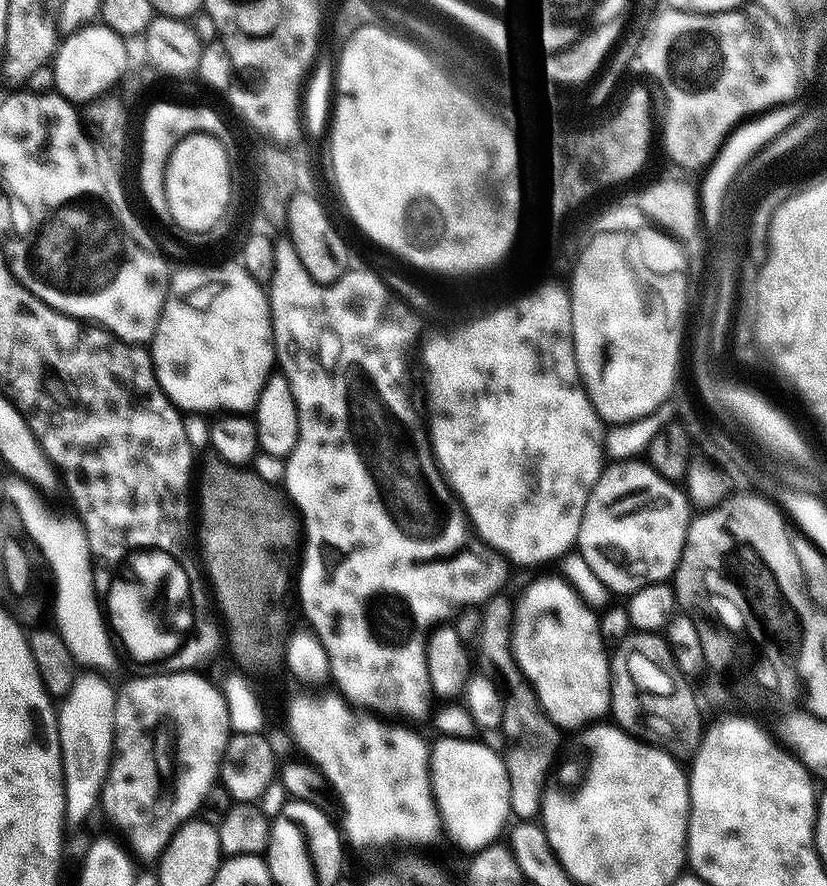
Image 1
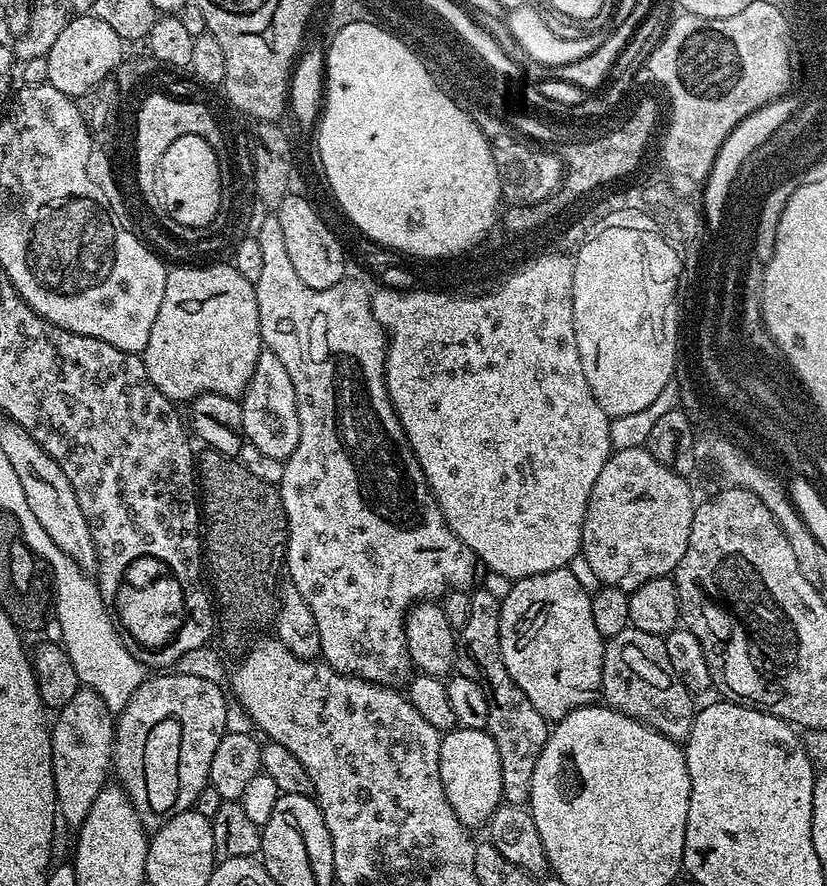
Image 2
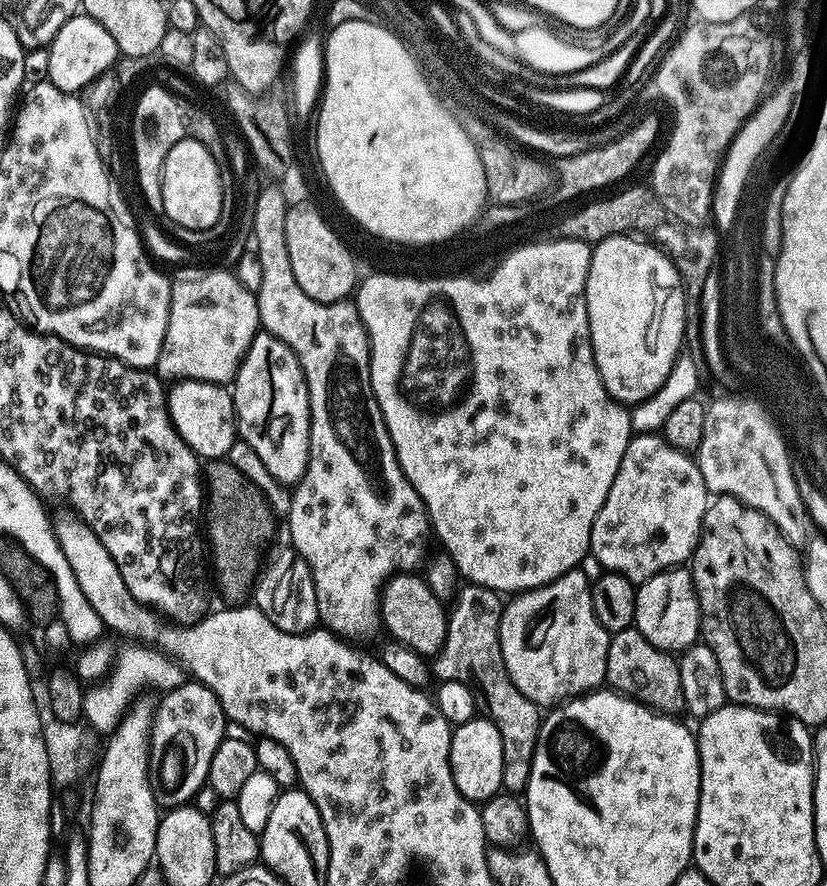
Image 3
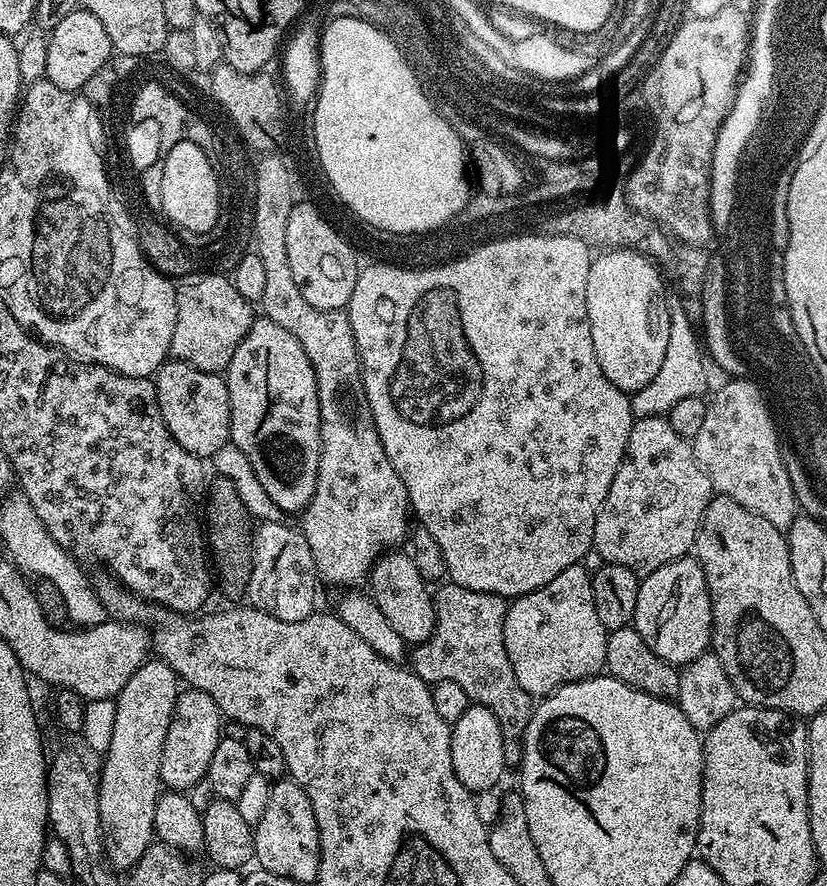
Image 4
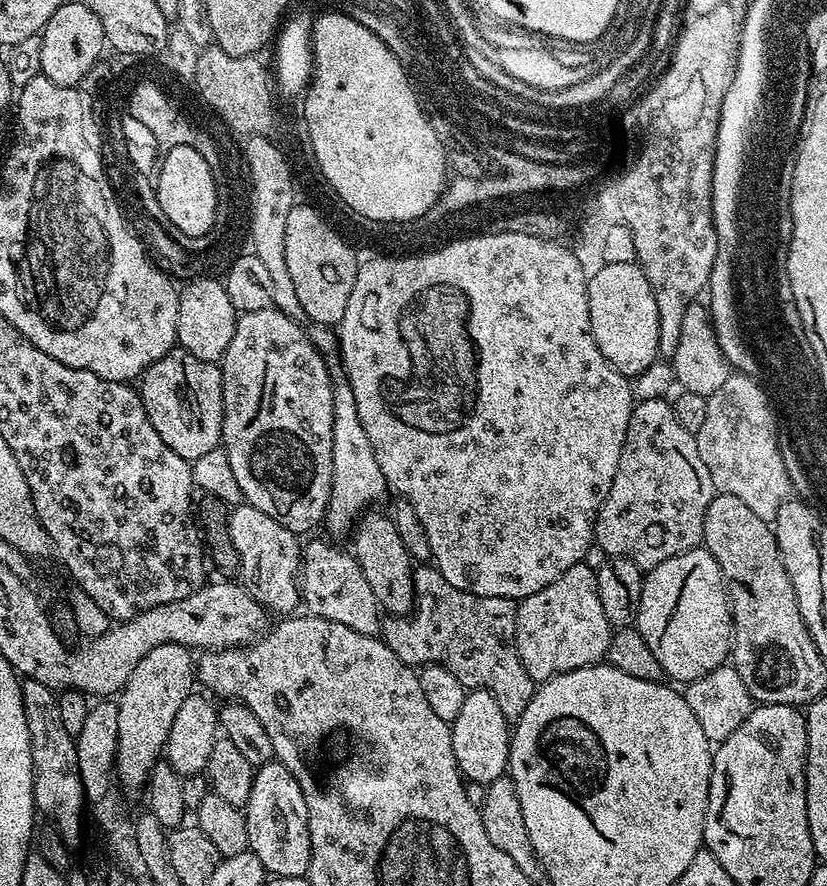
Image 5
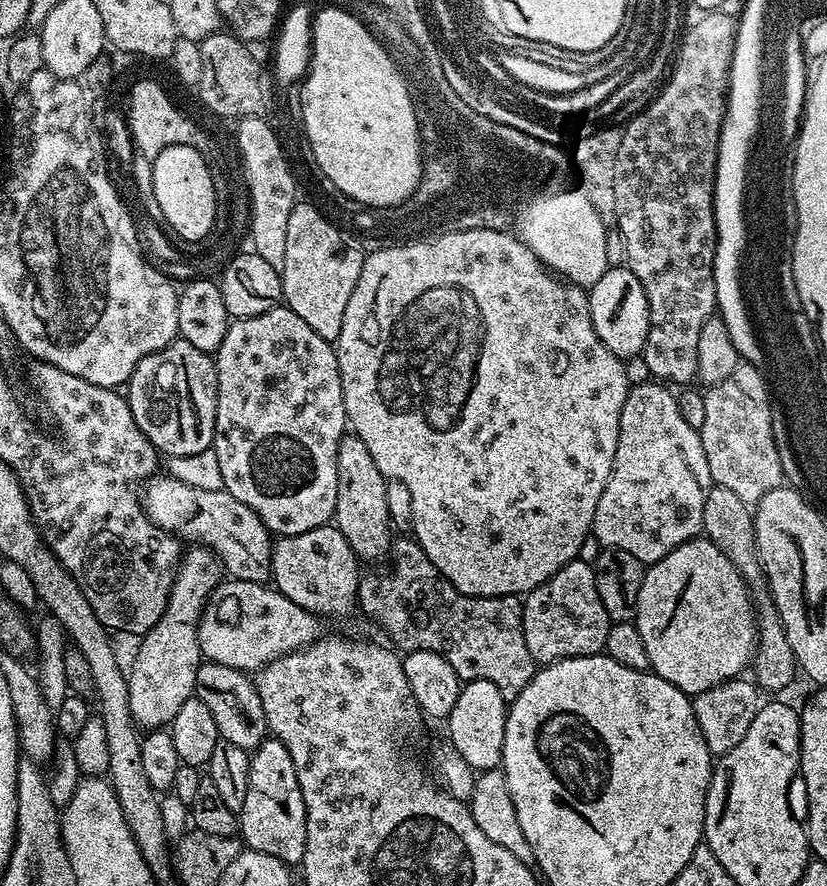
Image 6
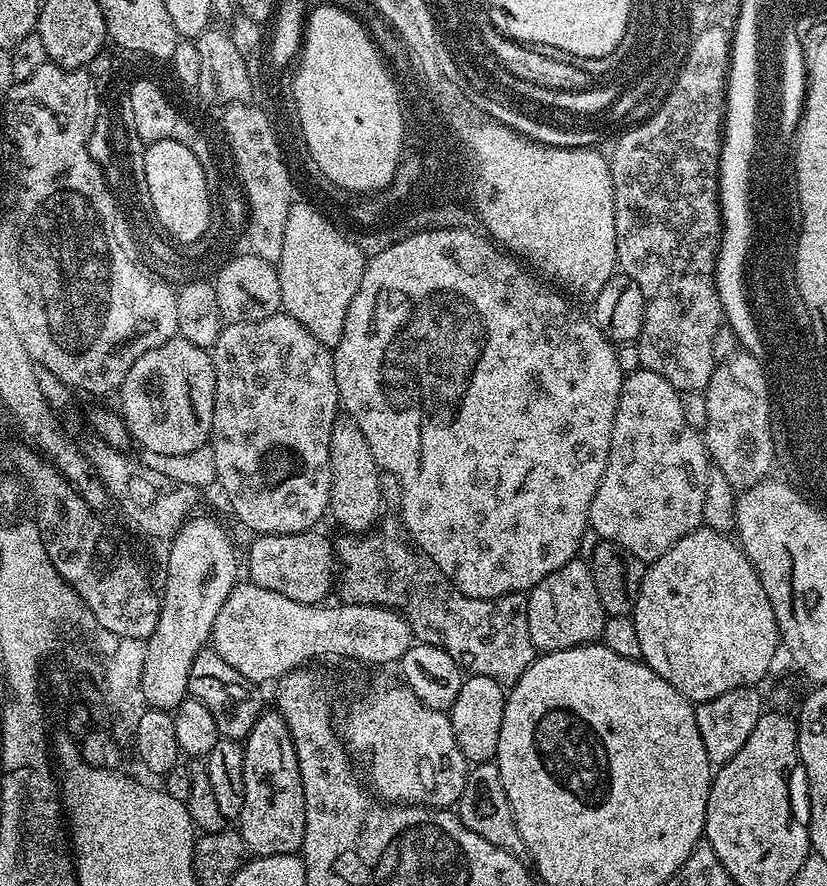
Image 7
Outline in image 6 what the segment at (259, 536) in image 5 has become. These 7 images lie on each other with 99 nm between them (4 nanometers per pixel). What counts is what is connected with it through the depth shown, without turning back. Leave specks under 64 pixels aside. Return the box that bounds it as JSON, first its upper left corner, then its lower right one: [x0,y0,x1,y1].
[142,474,274,584]

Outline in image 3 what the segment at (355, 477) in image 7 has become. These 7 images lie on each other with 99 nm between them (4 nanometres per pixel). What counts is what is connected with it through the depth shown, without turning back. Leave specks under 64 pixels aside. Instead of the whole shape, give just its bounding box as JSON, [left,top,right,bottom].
[380,574,448,658]

